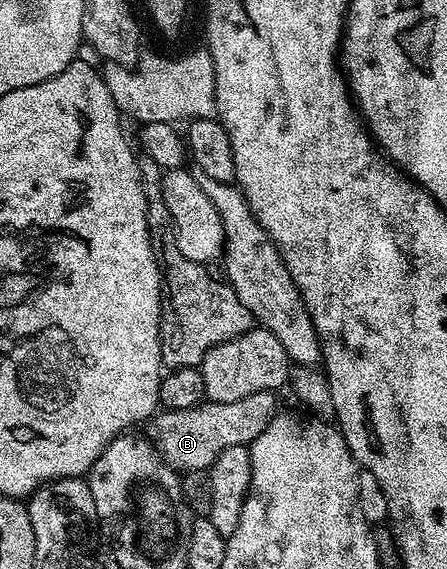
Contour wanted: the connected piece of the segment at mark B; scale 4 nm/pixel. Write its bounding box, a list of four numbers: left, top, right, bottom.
[149,390,276,472]

